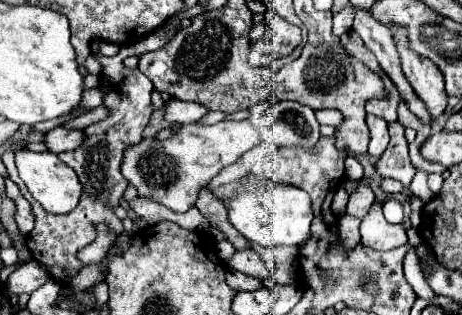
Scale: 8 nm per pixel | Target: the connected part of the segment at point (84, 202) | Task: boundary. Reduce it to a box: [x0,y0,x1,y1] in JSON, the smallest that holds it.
[18,30,170,282]

